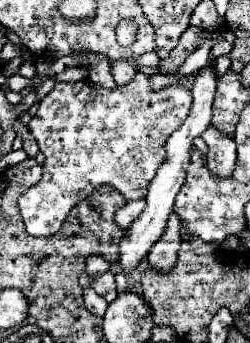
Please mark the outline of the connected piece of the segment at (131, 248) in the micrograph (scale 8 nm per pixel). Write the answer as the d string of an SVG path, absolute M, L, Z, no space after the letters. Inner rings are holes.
M209 63L207 67L203 67L197 77L195 77L195 85L191 89L193 93L193 105L191 105L191 111L189 111L189 117L187 121L171 133L171 137L167 139L165 143L165 161L161 163L161 167L157 169L151 185L149 185L149 193L145 197L147 201L147 207L145 211L131 223L129 227L129 239L125 239L125 243L121 243L121 265L117 267L111 267L113 273L117 271L133 271L135 265L151 251L153 243L157 243L157 239L161 237L161 231L165 231L165 223L169 219L169 213L173 211L173 203L175 203L175 197L181 189L181 185L185 183L185 175L187 175L187 167L189 167L189 155L191 155L191 149L193 149L193 139L199 137L205 127L211 123L211 105L213 105L213 97L215 97L215 87L217 87L217 77L215 73L211 71L211 65Z

